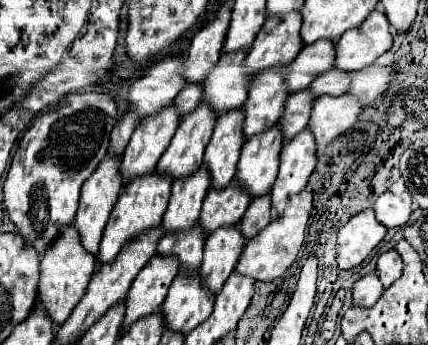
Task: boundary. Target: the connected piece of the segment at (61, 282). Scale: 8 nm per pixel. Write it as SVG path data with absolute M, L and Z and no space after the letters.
M70 225L62 229L62 233L56 237L54 245L46 251L40 263L40 281L38 281L38 299L40 305L46 309L48 317L54 325L60 325L68 319L72 309L78 305L82 295L86 293L86 287L90 283L90 277L96 271L94 255L82 249L76 229Z

